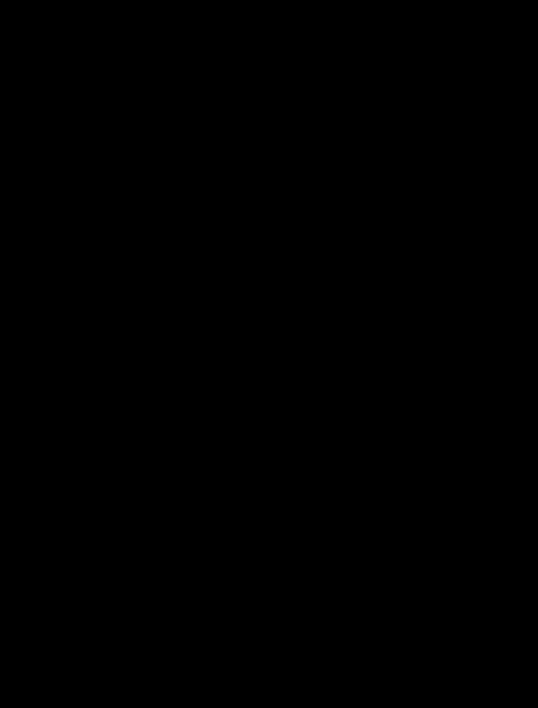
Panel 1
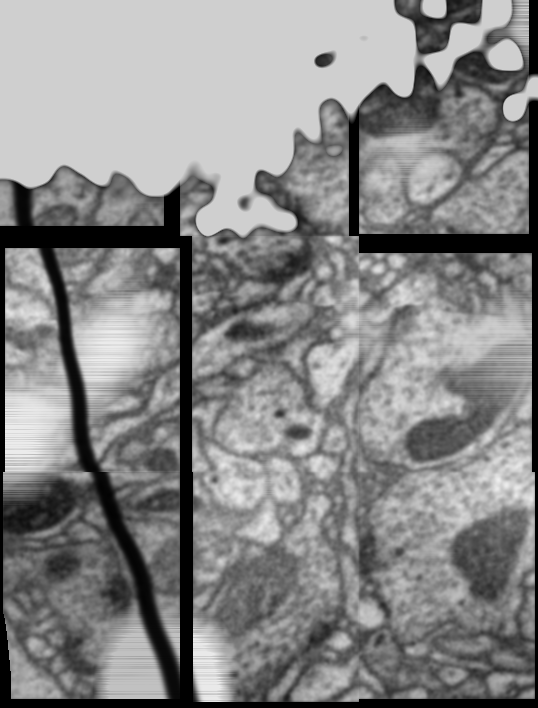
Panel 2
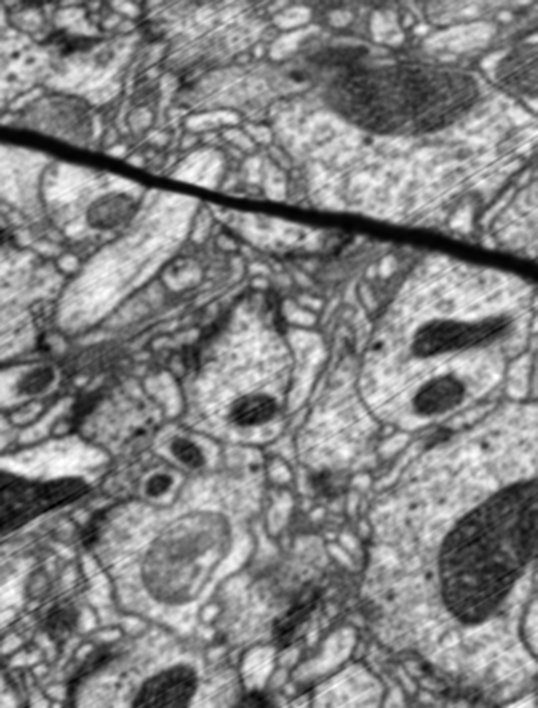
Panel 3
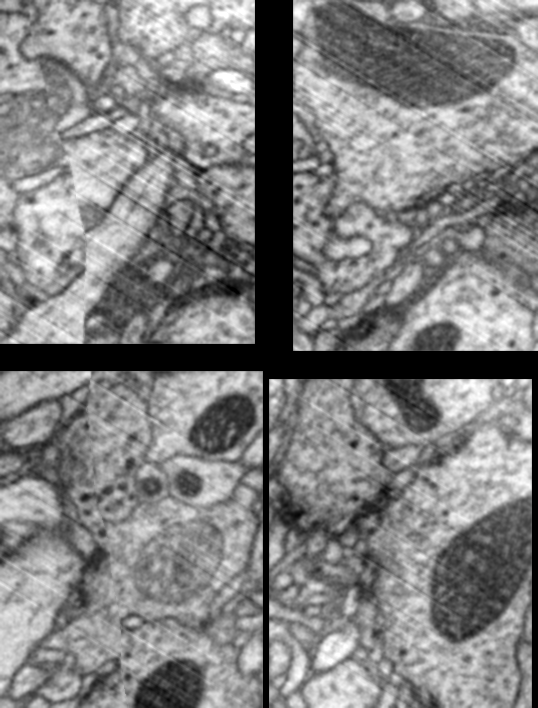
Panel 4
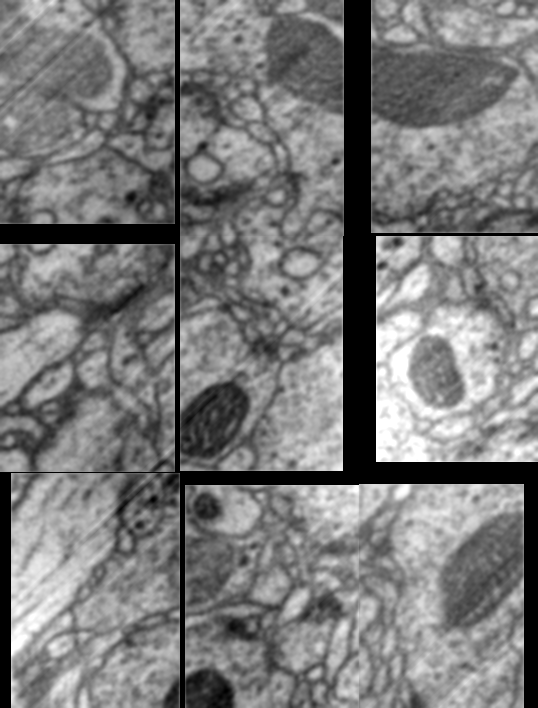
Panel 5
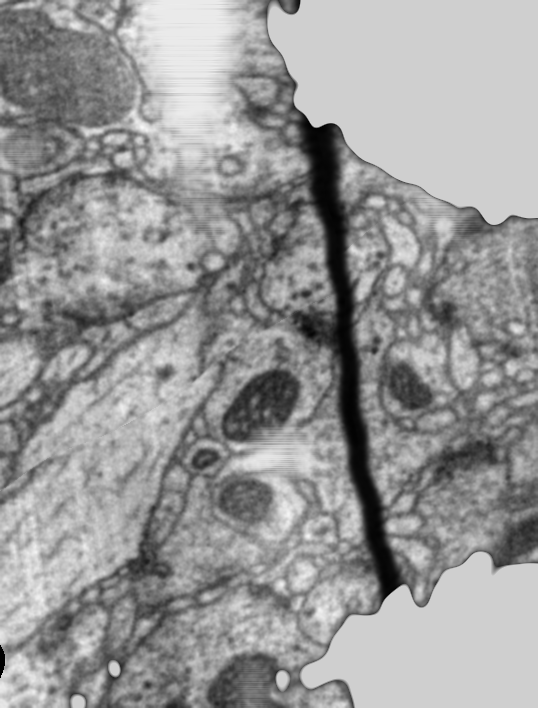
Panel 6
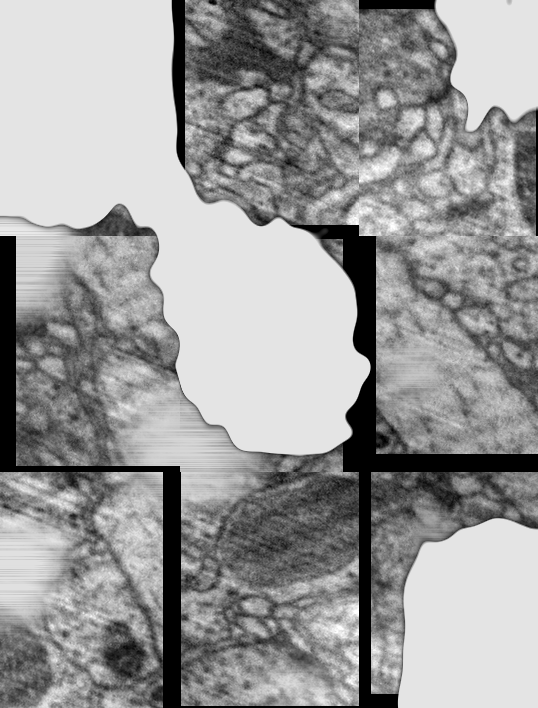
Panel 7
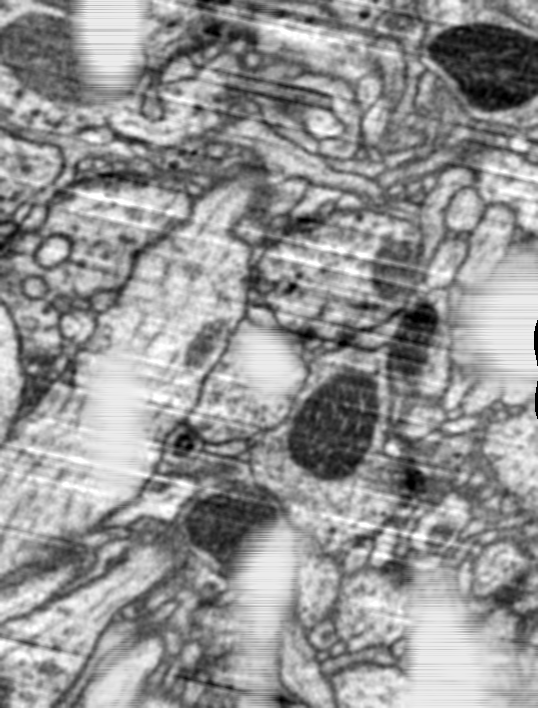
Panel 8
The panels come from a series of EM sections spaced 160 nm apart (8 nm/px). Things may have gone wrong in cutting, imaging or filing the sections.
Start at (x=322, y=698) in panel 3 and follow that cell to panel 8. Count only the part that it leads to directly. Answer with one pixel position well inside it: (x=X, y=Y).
(x=379, y=606)

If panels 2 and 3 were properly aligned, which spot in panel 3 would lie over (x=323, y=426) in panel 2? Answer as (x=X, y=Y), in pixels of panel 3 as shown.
(x=307, y=412)

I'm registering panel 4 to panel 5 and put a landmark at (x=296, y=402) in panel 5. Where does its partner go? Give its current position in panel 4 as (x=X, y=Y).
(x=303, y=410)

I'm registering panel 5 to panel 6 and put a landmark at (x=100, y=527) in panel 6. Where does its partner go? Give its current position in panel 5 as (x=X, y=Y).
(x=79, y=537)

